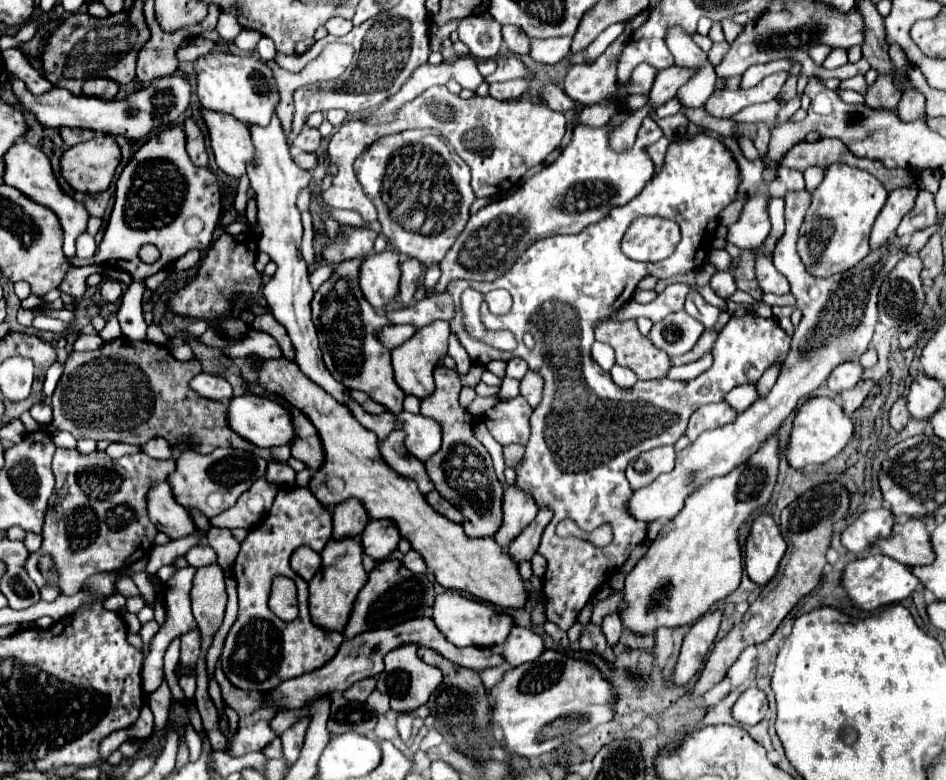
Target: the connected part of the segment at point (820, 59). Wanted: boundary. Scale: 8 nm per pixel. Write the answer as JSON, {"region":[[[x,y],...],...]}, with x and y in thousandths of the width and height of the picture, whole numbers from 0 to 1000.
{"region":[[[867,56],[867,59],[860,59],[860,62],[855,62],[854,71],[863,82],[869,83],[877,65],[878,62],[876,59],[869,59],[869,56]]]}

